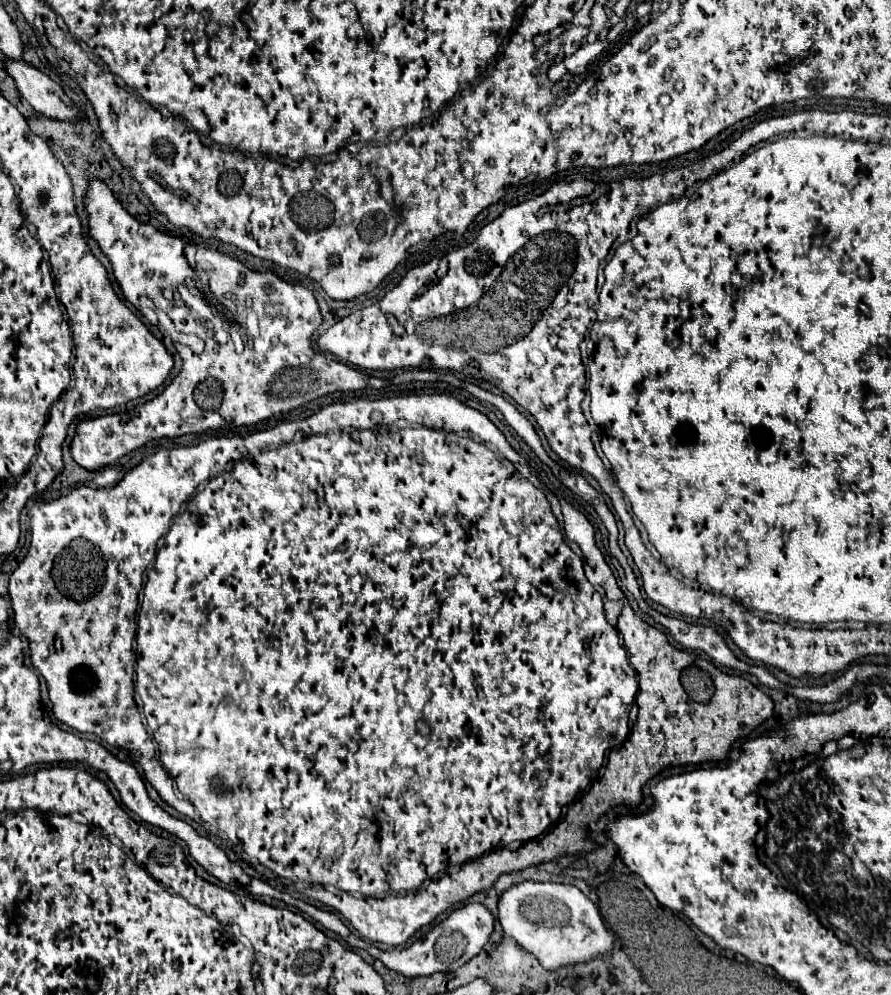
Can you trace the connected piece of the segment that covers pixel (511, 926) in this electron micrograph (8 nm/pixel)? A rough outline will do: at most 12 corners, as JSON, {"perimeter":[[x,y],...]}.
{"perimeter":[[526,880],[498,922],[546,970],[608,954],[614,934],[572,884]]}

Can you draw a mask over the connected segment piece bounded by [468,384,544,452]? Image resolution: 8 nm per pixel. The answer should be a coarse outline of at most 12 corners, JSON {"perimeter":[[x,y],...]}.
{"perimeter":[[468,384],[476,398],[496,406],[534,452],[544,452],[534,426],[510,402]]}

